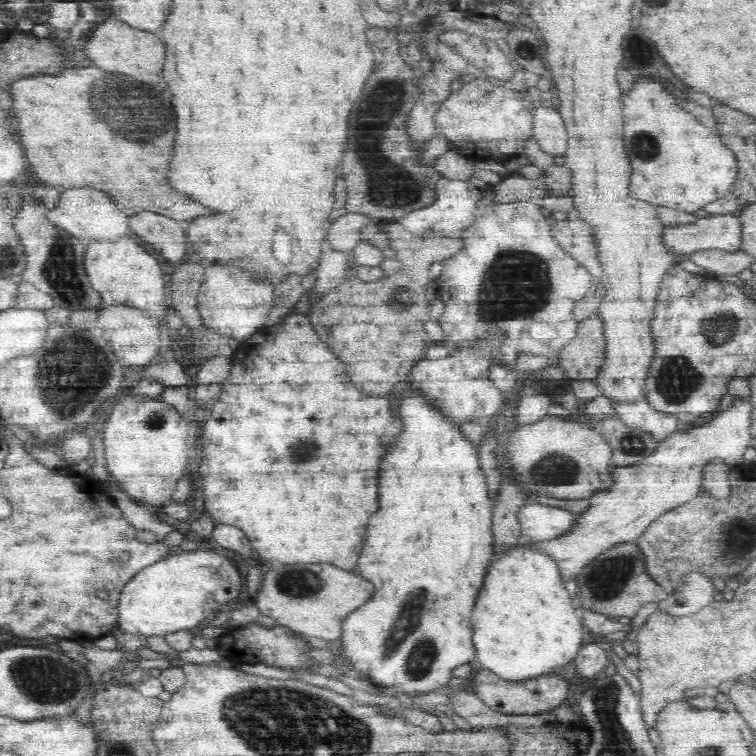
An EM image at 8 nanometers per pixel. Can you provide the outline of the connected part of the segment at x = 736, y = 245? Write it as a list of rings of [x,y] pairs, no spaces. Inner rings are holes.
[[[740,211],[712,214],[694,224],[667,227],[665,230],[666,245],[681,253],[681,260],[701,249],[739,250],[743,238]]]

